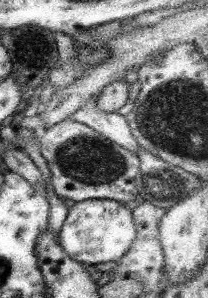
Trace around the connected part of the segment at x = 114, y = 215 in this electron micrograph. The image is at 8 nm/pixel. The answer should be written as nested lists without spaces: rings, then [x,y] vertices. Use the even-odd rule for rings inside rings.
[[[83,200],[69,208],[59,233],[64,251],[71,259],[85,265],[118,261],[136,240],[137,230],[132,210],[117,200]]]

